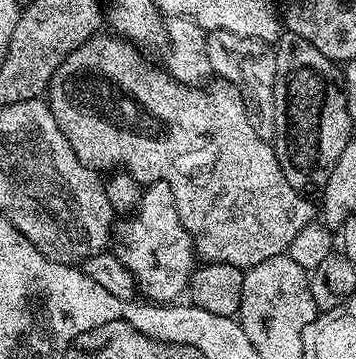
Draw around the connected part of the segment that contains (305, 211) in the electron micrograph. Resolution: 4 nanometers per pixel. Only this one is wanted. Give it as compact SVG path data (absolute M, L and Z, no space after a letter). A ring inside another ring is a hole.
M99 33L68 53L60 69L56 69L48 88L48 102L56 125L60 125L60 133L64 133L68 145L72 145L72 153L80 157L83 165L99 173L121 169L143 185L169 183L172 197L176 197L180 221L194 239L195 252L207 263L227 263L249 269L260 265L260 261L287 254L296 233L300 233L304 225L315 222L316 207L301 191L292 189L288 177L284 177L284 169L280 169L271 140L261 139L260 132L252 129L244 101L233 82L216 84L214 95L209 95L201 86L179 83L161 66L149 67L129 49L121 38ZM150 87L152 97L136 95L142 105L140 113L130 111L128 103L118 99L120 91L132 89L130 93L138 93L138 89ZM150 119L152 135L142 135L150 133L146 127Z

